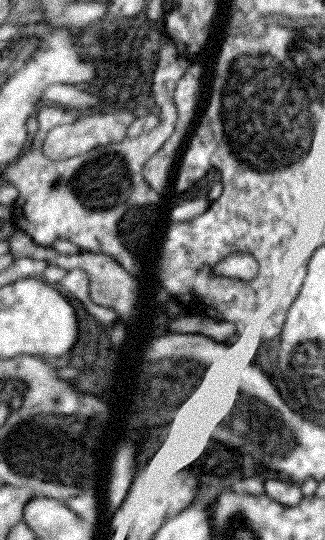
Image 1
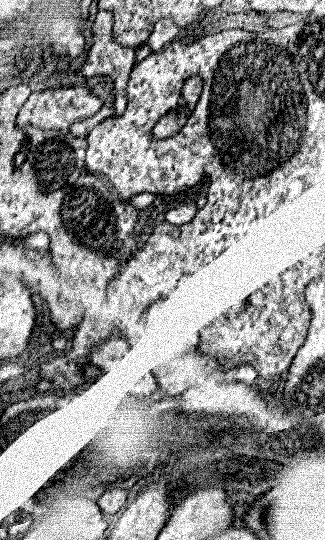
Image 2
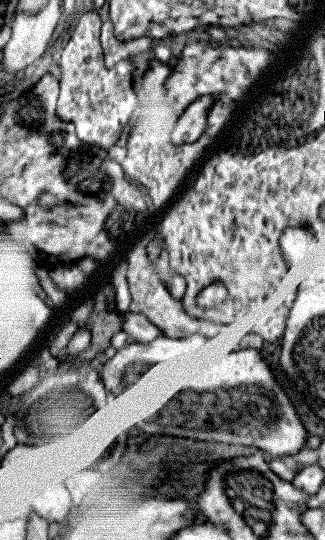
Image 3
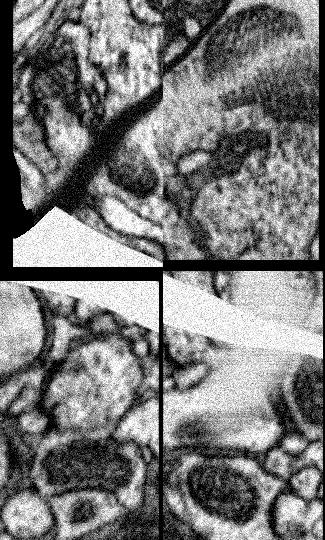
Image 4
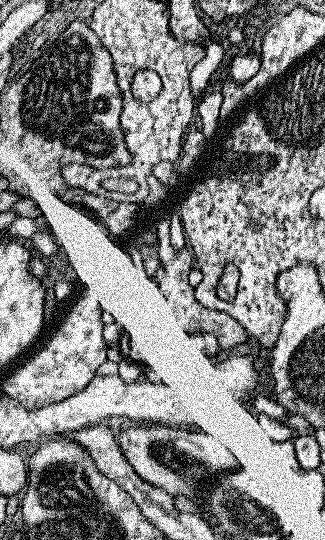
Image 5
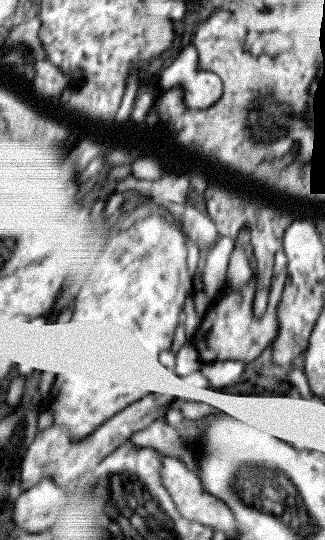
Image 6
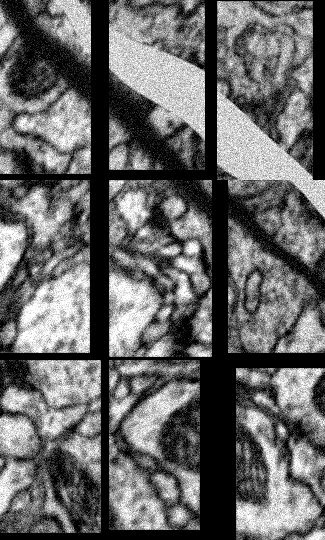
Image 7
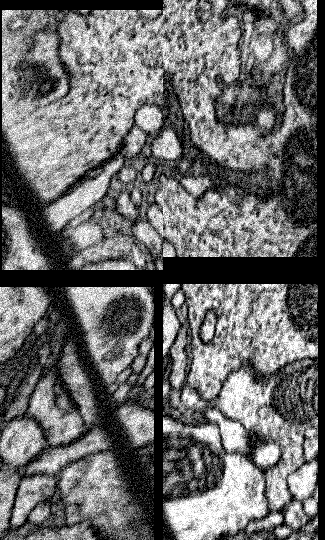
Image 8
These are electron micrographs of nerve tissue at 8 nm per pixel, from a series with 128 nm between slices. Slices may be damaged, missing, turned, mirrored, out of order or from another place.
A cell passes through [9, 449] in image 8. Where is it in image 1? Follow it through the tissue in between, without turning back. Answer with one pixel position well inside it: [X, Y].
[49, 518]

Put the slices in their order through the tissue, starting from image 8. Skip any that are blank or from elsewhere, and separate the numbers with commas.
8, 7, 6, 5, 4, 3, 2, 1

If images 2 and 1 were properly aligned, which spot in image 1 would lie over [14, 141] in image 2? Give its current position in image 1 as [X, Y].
[52, 153]

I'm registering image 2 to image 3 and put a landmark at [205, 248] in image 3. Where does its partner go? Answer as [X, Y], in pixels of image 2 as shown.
[185, 268]

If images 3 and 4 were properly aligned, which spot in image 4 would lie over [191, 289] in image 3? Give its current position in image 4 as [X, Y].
[228, 282]

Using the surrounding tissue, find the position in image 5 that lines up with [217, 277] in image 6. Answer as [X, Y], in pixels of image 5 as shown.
[174, 264]

